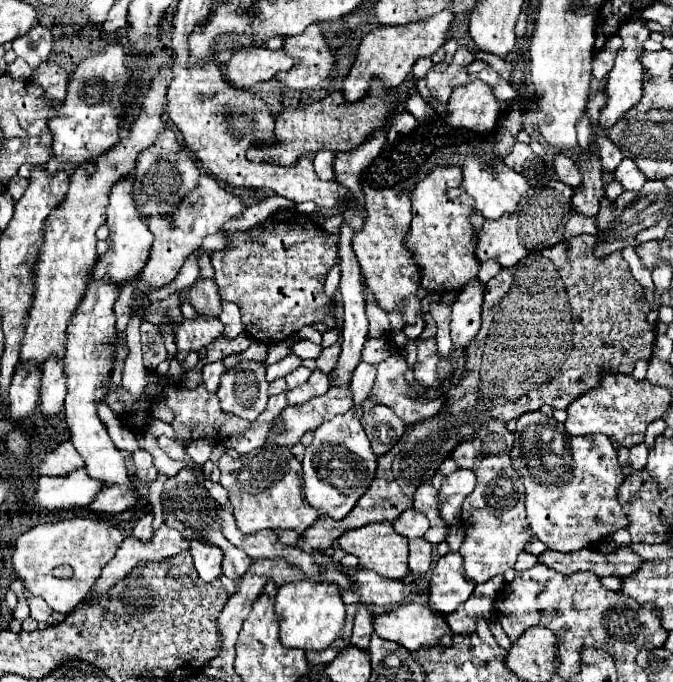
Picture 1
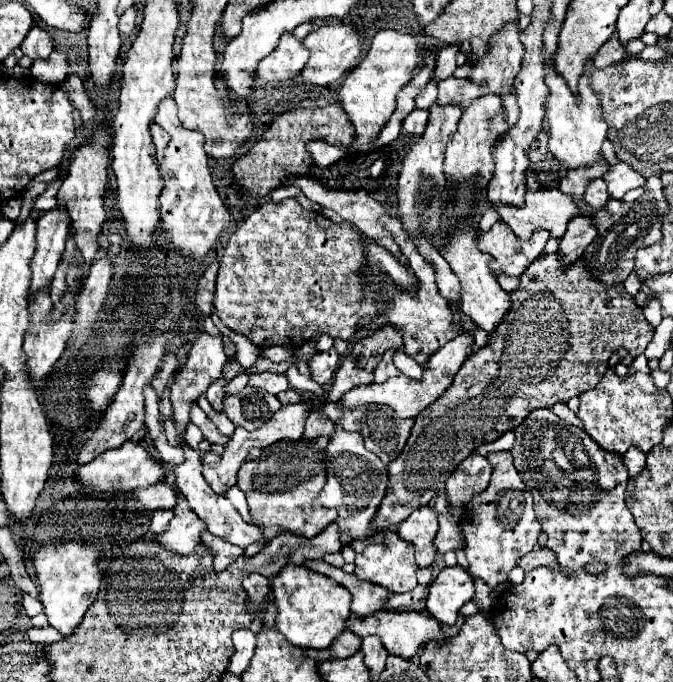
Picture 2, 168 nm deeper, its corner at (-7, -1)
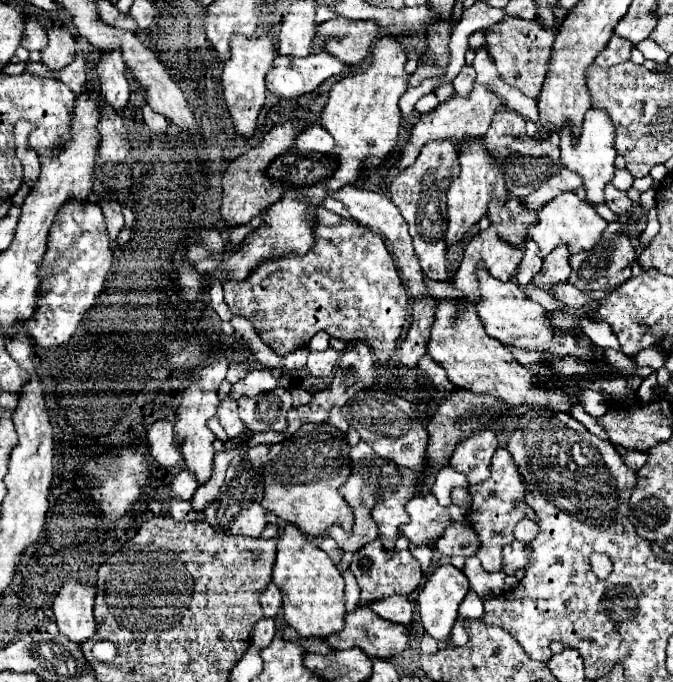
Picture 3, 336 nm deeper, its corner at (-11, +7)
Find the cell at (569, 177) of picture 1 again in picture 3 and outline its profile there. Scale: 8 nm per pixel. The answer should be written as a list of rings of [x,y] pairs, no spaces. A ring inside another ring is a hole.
[[[608,182],[608,188],[604,188],[604,198],[606,198],[606,206],[614,212],[614,214],[626,214],[632,206],[630,198],[626,196],[626,192],[620,192],[612,186],[612,182]]]

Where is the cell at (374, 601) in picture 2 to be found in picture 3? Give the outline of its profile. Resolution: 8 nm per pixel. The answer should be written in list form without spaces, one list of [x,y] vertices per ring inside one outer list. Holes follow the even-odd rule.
[[[388,596],[384,600],[374,600],[372,604],[368,604],[368,608],[372,608],[378,616],[382,616],[384,620],[390,622],[398,622],[410,628],[412,624],[412,604],[406,596]]]

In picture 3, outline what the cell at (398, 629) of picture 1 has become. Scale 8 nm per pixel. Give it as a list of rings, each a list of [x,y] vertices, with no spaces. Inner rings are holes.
[[[358,606],[356,610],[348,612],[346,614],[346,620],[344,620],[344,628],[332,636],[326,638],[326,642],[336,648],[336,650],[344,650],[344,648],[362,648],[368,656],[380,656],[380,658],[392,658],[400,652],[404,652],[410,642],[410,632],[408,628],[400,626],[400,624],[392,624],[380,616],[376,616],[368,606]]]

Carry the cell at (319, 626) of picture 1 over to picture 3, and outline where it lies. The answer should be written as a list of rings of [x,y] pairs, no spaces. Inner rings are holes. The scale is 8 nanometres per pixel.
[[[286,524],[282,536],[278,536],[278,556],[274,562],[272,582],[284,594],[284,620],[300,636],[320,636],[328,638],[344,628],[344,580],[336,564],[318,546],[306,542],[300,530]]]

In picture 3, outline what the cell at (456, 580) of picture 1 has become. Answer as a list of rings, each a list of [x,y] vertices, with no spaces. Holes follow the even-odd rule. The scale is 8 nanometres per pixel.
[[[444,564],[432,572],[418,594],[418,608],[424,630],[438,642],[450,638],[450,630],[458,616],[458,606],[468,594],[468,578],[452,564]]]

